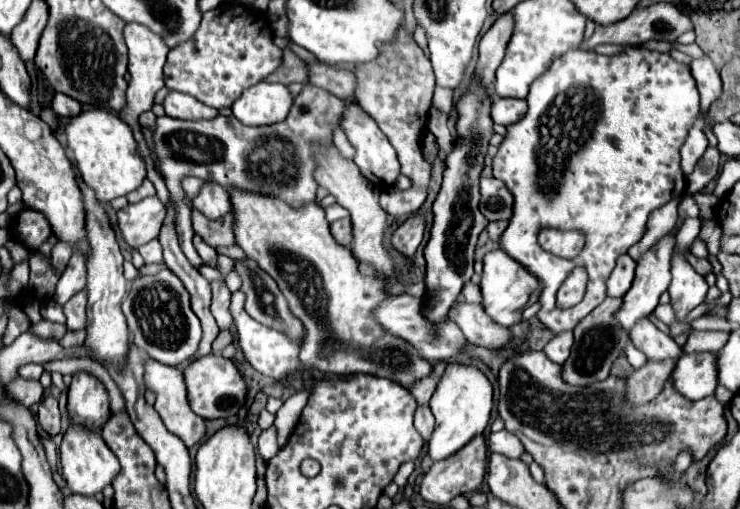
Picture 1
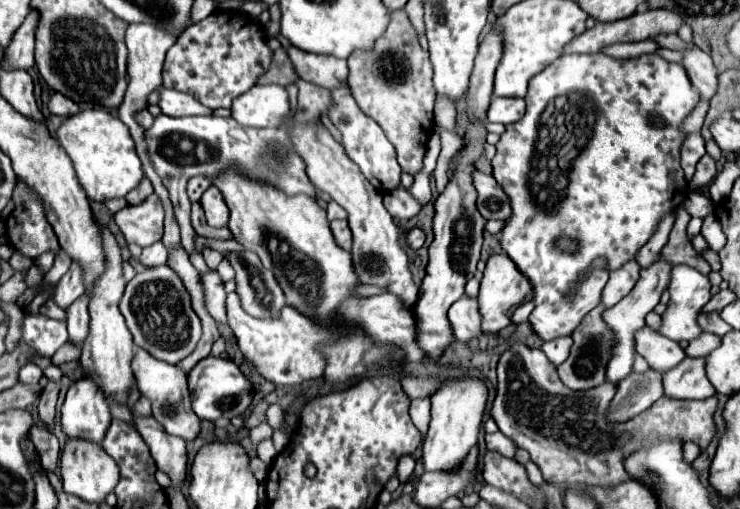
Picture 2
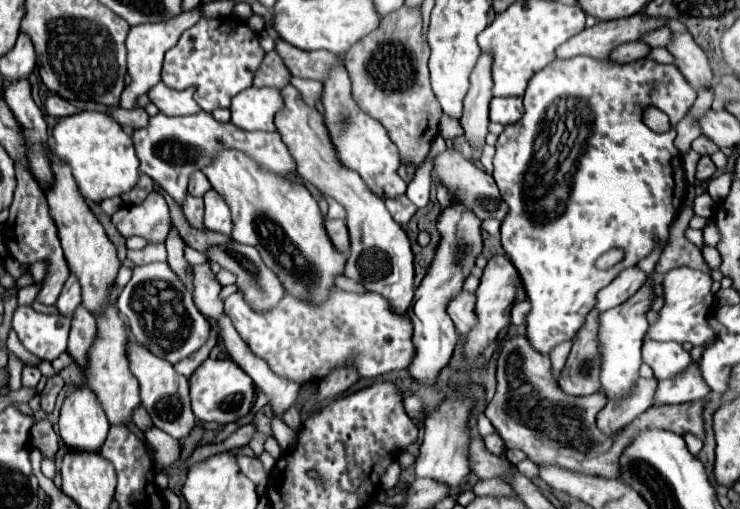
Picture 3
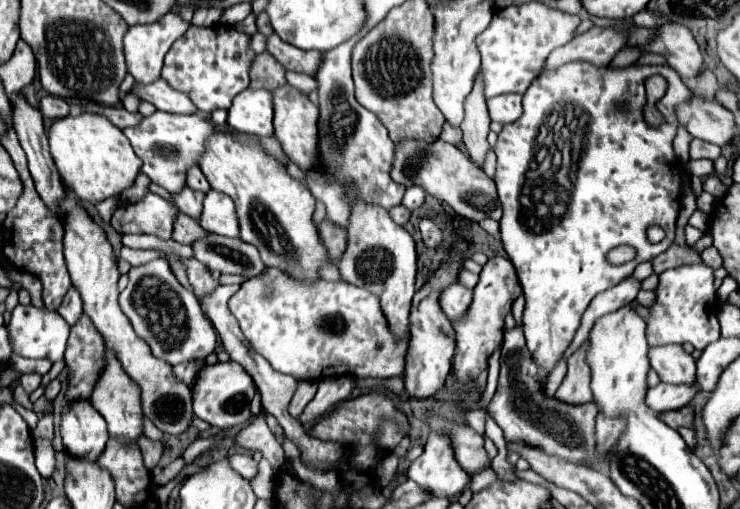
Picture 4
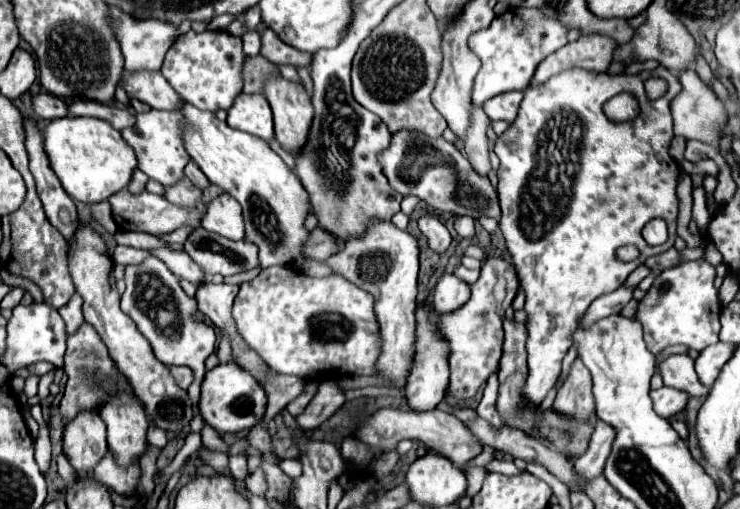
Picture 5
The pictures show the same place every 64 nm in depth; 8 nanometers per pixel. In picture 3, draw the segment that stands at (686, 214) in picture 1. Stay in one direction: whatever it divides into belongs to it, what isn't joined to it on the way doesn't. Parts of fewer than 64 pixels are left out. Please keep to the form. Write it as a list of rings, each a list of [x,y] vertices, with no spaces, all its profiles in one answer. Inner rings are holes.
[[[704,192],[704,194],[700,194],[700,196],[694,198],[694,214],[710,218],[712,212],[714,212],[714,200],[710,198],[708,192]]]

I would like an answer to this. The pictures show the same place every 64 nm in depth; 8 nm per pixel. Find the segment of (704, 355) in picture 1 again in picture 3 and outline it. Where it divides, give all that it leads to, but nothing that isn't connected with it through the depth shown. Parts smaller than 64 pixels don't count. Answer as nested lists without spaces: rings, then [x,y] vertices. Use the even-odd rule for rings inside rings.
[[[692,364],[692,372],[688,376],[680,376],[680,380],[662,380],[658,382],[654,394],[654,406],[670,406],[702,400],[708,394],[704,382],[700,380],[700,372],[696,372],[696,364]]]

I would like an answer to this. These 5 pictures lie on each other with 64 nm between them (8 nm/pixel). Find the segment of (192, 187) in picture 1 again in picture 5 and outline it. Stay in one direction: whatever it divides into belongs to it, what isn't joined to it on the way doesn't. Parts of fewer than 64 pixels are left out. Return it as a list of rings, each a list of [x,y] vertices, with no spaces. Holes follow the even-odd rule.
[[[190,162],[188,166],[186,166],[186,170],[184,170],[184,174],[192,180],[192,184],[196,184],[198,188],[206,188],[210,182],[208,182],[208,178],[204,176],[204,172],[194,164],[194,162]]]

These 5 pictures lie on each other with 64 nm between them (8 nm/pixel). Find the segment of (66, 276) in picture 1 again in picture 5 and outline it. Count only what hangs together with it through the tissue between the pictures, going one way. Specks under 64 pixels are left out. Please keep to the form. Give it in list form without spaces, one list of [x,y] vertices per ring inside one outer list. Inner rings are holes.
[[[78,294],[72,296],[72,300],[64,308],[60,308],[58,312],[60,312],[60,316],[66,322],[66,334],[68,336],[72,336],[84,324],[84,318],[82,318],[82,298]]]

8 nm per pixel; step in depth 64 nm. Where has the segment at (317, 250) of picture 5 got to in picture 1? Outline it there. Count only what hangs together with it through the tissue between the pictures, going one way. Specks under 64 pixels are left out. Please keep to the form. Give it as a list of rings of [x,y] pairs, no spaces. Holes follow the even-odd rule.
[[[342,218],[342,220],[332,222],[330,230],[332,230],[332,236],[338,244],[350,248],[350,242],[352,242],[352,222],[350,222],[350,218]]]

